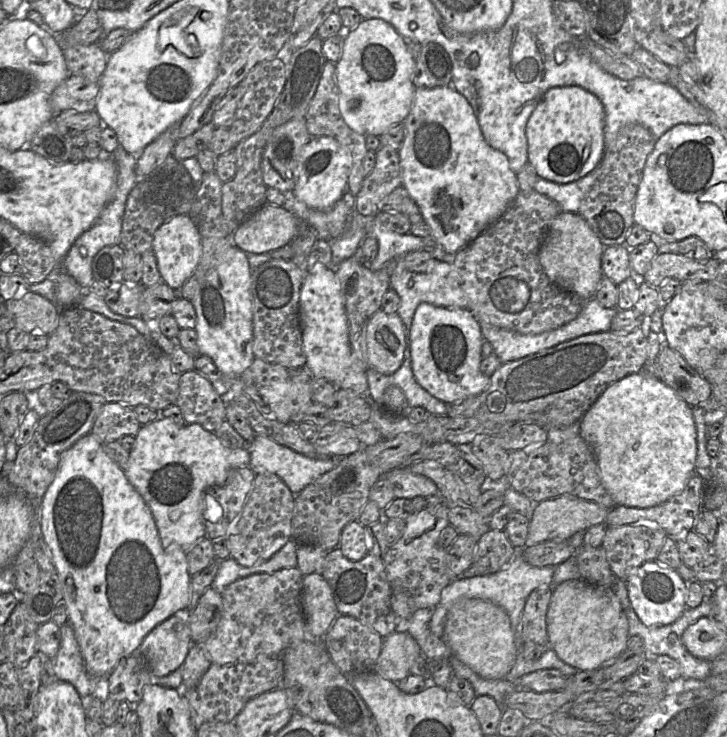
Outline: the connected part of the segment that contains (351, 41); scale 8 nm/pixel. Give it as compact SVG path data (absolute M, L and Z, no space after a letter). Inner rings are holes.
M363 19L359 24L351 30L345 30L343 32L343 48L341 52L341 57L337 63L335 63L335 73L337 79L337 86L339 89L339 109L340 113L345 121L345 123L351 128L353 131L367 136L367 135L374 135L374 136L381 136L387 130L389 130L392 126L404 122L405 118L407 117L414 98L415 89L416 87L413 84L413 73L415 69L415 59L411 56L406 40L393 28L392 25L385 22L382 19ZM352 100L356 100L359 102L359 105L356 109L349 109L349 102Z

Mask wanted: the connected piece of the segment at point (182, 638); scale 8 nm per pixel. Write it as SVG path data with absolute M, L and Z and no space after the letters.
M192 610L177 612L150 631L139 652L145 658L153 678L180 668L193 644L188 615Z

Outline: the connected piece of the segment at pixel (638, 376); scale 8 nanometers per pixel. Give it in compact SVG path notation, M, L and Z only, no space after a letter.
M642 371L608 386L578 424L579 435L591 448L601 482L616 506L659 505L679 494L695 471L693 408L660 379Z

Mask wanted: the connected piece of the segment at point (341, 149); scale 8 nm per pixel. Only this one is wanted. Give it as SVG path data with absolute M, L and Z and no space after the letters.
M328 136L313 137L299 155L298 177L292 194L312 209L329 210L347 191L351 166L352 155L348 148Z

